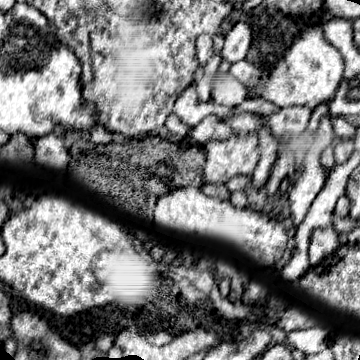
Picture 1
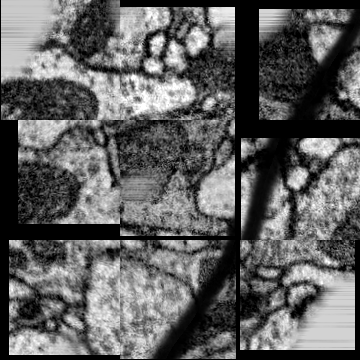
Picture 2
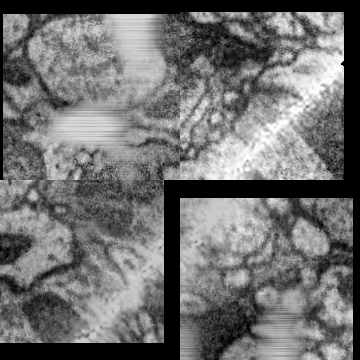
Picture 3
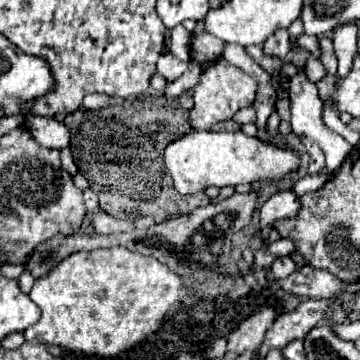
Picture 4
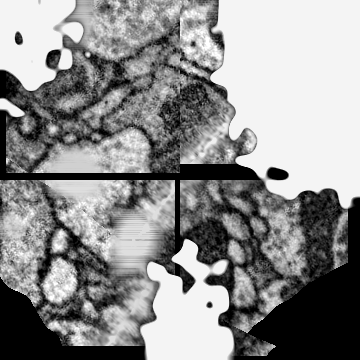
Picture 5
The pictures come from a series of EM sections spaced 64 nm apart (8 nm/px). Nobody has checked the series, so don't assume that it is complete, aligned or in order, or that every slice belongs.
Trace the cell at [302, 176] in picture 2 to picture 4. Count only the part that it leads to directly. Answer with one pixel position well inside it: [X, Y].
[286, 205]

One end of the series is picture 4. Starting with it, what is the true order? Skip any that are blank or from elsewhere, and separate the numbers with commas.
4, 1, 3, 5, 2

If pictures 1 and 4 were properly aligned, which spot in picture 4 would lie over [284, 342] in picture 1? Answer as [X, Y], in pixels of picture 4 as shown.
[333, 312]

